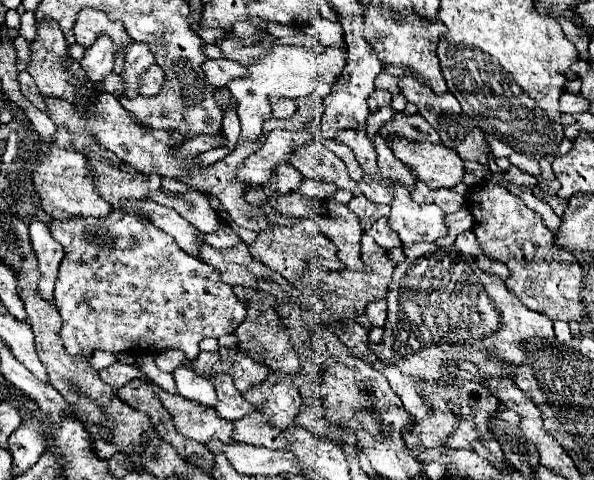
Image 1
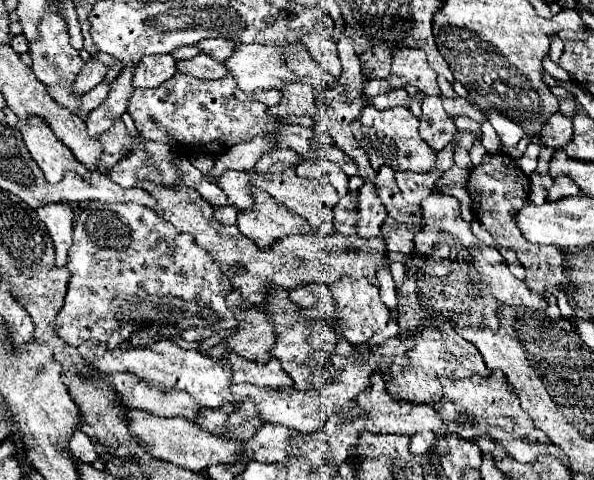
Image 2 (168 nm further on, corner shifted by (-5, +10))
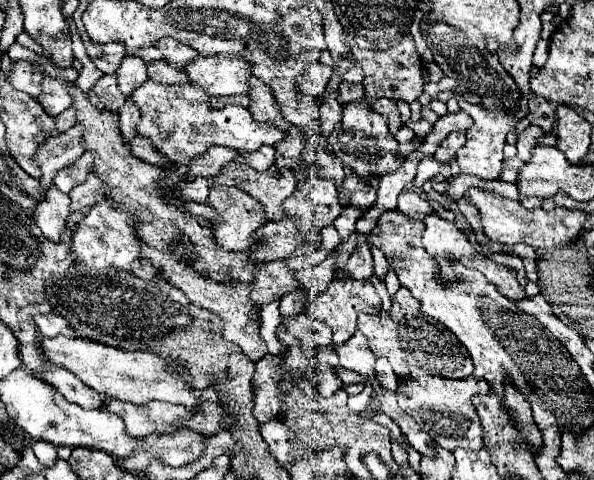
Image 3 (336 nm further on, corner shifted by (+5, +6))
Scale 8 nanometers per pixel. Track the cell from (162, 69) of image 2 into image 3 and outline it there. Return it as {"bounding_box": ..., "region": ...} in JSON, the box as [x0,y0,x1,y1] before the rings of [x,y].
{"bounding_box":[117,57,147,97],"region":[[[125,57],[117,69],[117,85],[125,97],[129,97],[137,87],[147,81],[147,67],[145,61],[139,57]]]}

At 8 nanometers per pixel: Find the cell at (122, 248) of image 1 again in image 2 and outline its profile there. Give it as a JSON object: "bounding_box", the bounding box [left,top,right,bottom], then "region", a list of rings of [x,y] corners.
{"bounding_box":[57,201,235,347],"region":[[[91,201],[87,209],[83,209],[73,227],[73,245],[69,249],[67,265],[71,271],[65,305],[57,315],[58,333],[63,341],[73,347],[79,347],[83,341],[99,341],[99,345],[121,345],[129,341],[133,333],[137,333],[137,323],[123,319],[123,307],[117,307],[115,301],[129,303],[135,313],[135,321],[151,325],[151,317],[169,317],[169,325],[173,327],[173,317],[183,317],[183,313],[171,313],[171,309],[163,309],[159,299],[181,299],[195,301],[197,305],[205,305],[211,309],[213,317],[235,317],[231,309],[225,305],[227,293],[231,293],[231,283],[223,277],[219,265],[215,265],[213,257],[205,253],[205,249],[195,247],[195,241],[187,233],[177,233],[169,221],[163,221],[151,209],[145,209],[137,203],[103,203]]]}

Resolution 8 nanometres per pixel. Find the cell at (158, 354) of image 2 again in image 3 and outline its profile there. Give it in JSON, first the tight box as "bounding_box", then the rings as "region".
{"bounding_box":[39,335,199,407],"region":[[[57,335],[53,339],[43,337],[39,345],[43,351],[43,357],[49,363],[71,371],[75,377],[79,377],[85,385],[89,385],[97,393],[105,393],[113,399],[135,403],[135,405],[143,405],[153,399],[177,403],[185,407],[199,405],[199,399],[195,399],[191,393],[191,385],[181,375],[173,375],[167,369],[169,361],[157,357],[157,353],[153,351],[125,351],[125,349],[99,345],[89,339],[81,339],[81,337],[69,339],[63,335]]]}

